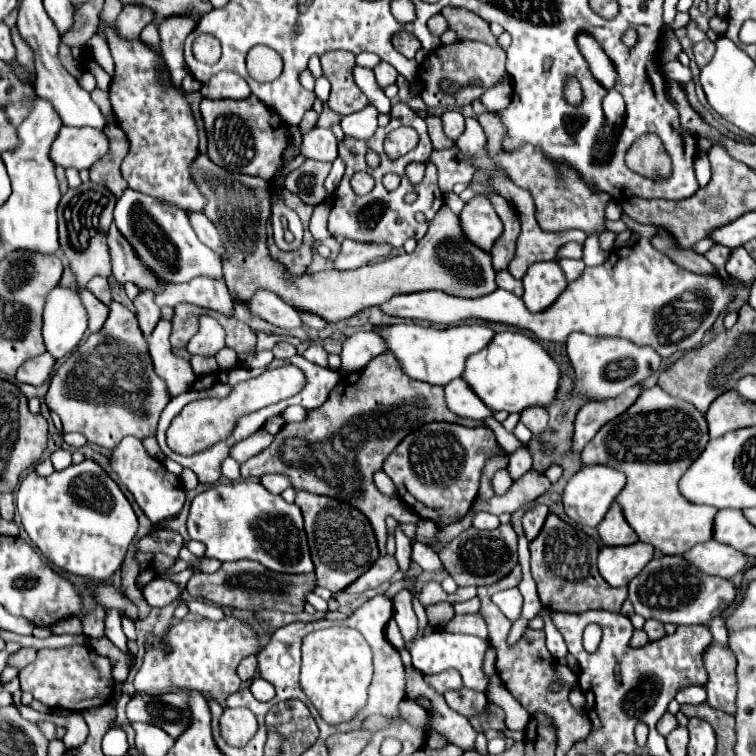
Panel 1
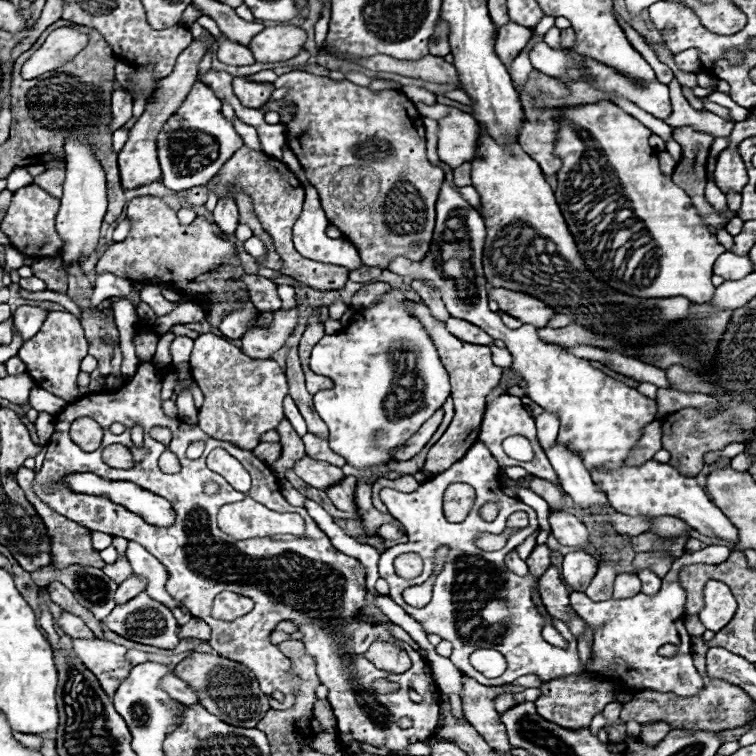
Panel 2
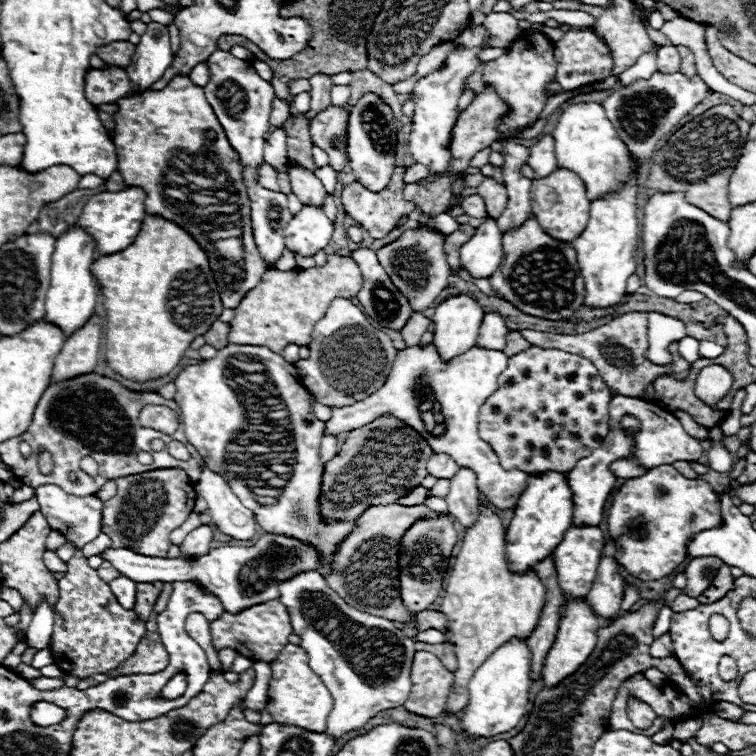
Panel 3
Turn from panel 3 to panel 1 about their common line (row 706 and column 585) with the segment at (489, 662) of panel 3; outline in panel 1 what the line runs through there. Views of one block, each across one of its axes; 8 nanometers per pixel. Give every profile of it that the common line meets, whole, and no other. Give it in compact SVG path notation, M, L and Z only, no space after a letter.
M594 464L594 466L584 466L578 474L574 474L570 478L570 482L564 488L562 494L562 502L564 502L564 510L566 514L578 522L578 524L586 524L586 526L598 526L602 522L602 518L606 516L610 504L616 500L616 496L622 492L626 484L626 476L624 472L618 472L610 466L604 464Z

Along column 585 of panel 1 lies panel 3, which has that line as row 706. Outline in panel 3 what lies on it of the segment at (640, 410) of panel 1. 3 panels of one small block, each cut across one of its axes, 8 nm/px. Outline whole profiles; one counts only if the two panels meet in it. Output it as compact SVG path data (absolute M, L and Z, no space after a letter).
M480 504L480 514L474 526L464 528L462 550L456 558L452 574L446 584L440 610L448 616L452 636L446 634L446 642L454 646L458 668L456 680L448 698L448 710L462 710L468 702L468 682L476 668L512 636L528 638L540 618L546 590L536 572L514 574L506 560L506 530L500 516Z

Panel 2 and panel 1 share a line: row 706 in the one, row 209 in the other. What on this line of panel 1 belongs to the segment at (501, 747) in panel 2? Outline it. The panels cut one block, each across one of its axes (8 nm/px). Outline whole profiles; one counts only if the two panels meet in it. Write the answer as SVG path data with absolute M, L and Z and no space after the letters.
M488 196L472 198L460 212L460 222L464 234L484 250L490 250L492 244L498 240L500 232L504 230L502 220L494 212L494 206Z

